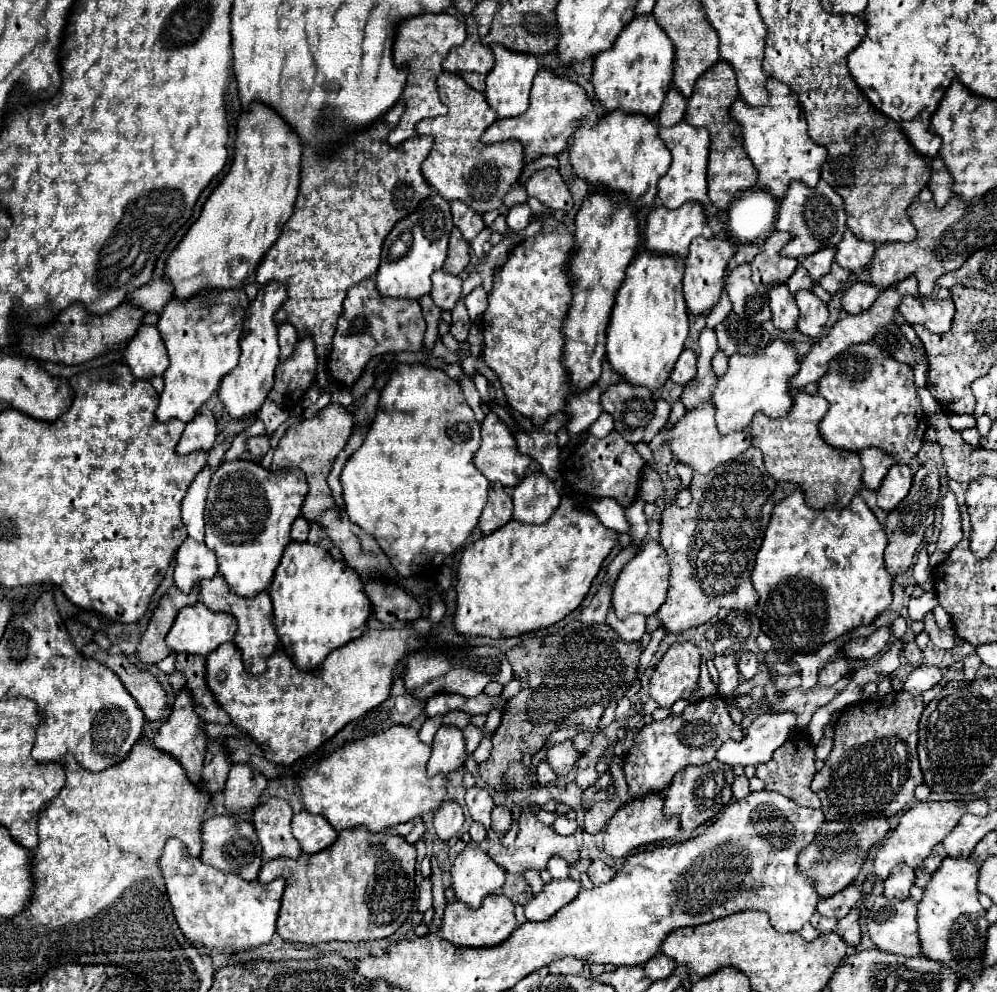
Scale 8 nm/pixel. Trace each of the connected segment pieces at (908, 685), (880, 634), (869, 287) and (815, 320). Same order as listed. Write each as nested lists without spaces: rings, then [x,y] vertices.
[[[921,665],[921,667],[915,667],[911,671],[911,675],[907,677],[907,681],[903,683],[903,689],[909,691],[911,695],[921,695],[923,691],[931,689],[933,685],[937,685],[941,681],[943,673],[939,667],[933,667],[933,665]]]
[[[879,627],[873,635],[861,639],[861,641],[859,639],[847,641],[841,649],[841,655],[849,657],[849,659],[871,659],[887,647],[889,635],[891,635],[889,627]]]
[[[857,281],[843,293],[843,309],[847,313],[863,313],[867,311],[875,299],[881,295],[881,289],[869,281]]]
[[[797,291],[795,297],[797,297],[799,311],[801,311],[797,329],[807,337],[813,337],[813,339],[819,337],[829,317],[827,305],[813,291]]]

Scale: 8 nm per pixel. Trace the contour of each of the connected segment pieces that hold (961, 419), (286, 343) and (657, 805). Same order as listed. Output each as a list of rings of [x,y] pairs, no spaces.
[[[949,413],[947,417],[949,417],[949,425],[951,425],[953,429],[963,431],[963,429],[975,427],[975,417],[973,417],[973,415],[957,415],[957,413]]]
[[[289,323],[279,325],[279,347],[281,347],[281,359],[289,357],[293,353],[293,345],[297,341],[297,331]]]
[[[649,793],[645,797],[627,801],[607,823],[605,839],[603,839],[605,853],[609,857],[625,857],[629,851],[633,851],[639,845],[661,841],[661,839],[673,839],[679,831],[679,821],[677,817],[665,817],[663,805],[665,805],[665,799],[659,793]]]

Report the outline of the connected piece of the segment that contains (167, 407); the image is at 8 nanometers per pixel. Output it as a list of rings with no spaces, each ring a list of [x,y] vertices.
[[[203,289],[189,301],[171,299],[157,321],[157,331],[169,351],[171,365],[165,371],[165,389],[159,397],[155,411],[159,421],[177,417],[189,423],[197,409],[209,401],[219,389],[219,381],[237,367],[239,359],[239,335],[247,313],[249,299],[243,289]]]

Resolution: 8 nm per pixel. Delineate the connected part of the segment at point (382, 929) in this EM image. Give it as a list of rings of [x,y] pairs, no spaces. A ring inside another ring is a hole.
[[[365,827],[345,829],[339,833],[333,845],[317,855],[305,855],[295,859],[267,861],[259,871],[259,881],[269,883],[275,877],[285,879],[285,893],[281,899],[281,911],[277,917],[277,933],[285,941],[299,941],[315,945],[321,941],[369,941],[393,935],[409,917],[415,903],[415,847],[401,835],[369,833]]]

